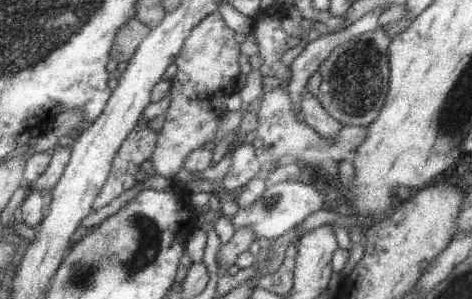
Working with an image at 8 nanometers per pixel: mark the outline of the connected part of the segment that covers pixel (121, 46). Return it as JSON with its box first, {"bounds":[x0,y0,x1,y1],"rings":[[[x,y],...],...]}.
{"bounds":[109,17,150,66],"rings":[[[136,17],[128,19],[114,35],[109,59],[116,60],[120,66],[126,64],[136,51],[136,47],[144,40],[148,31],[150,31],[150,28],[136,20]]]}

